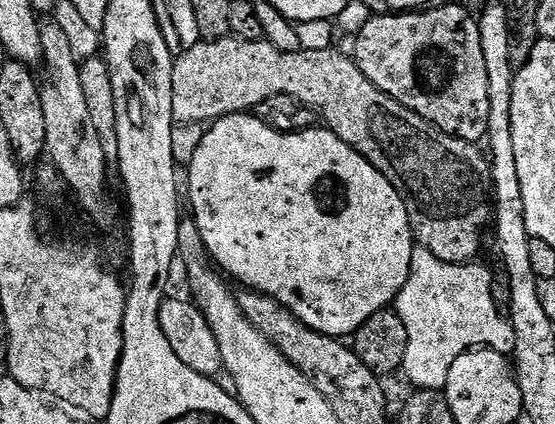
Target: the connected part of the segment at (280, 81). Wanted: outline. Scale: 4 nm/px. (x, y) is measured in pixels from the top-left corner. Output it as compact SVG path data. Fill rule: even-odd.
M234 36L220 38L214 42L201 40L190 51L183 52L173 63L173 116L178 123L203 122L212 124L229 114L244 114L252 111L267 96L295 96L307 104L318 119L343 144L355 148L399 192L407 208L409 223L417 246L427 248L439 260L469 264L481 250L485 229L494 221L493 167L486 151L480 145L445 134L435 128L423 116L403 108L391 96L379 92L367 76L357 67L353 59L343 56L335 48L329 50L308 50L279 52L270 42L248 42Z

